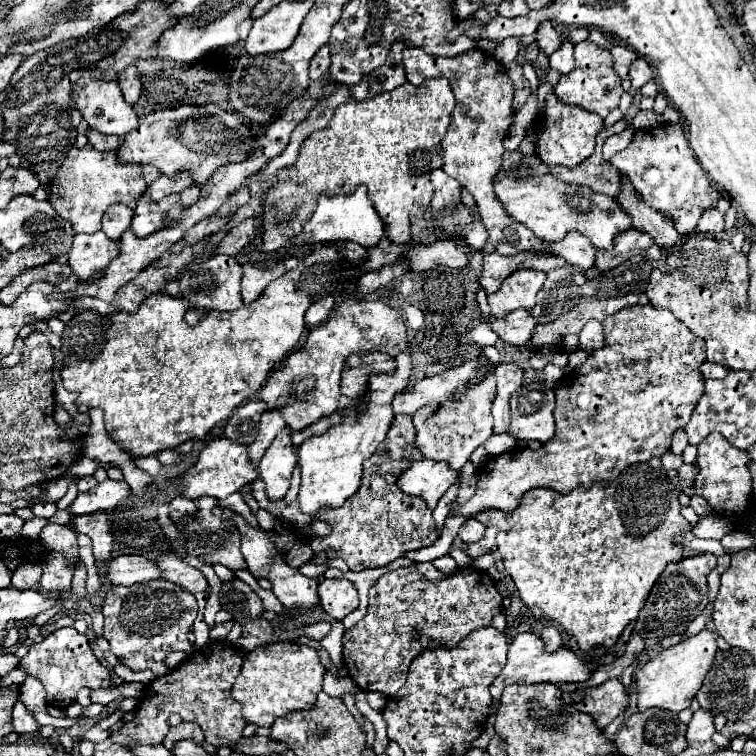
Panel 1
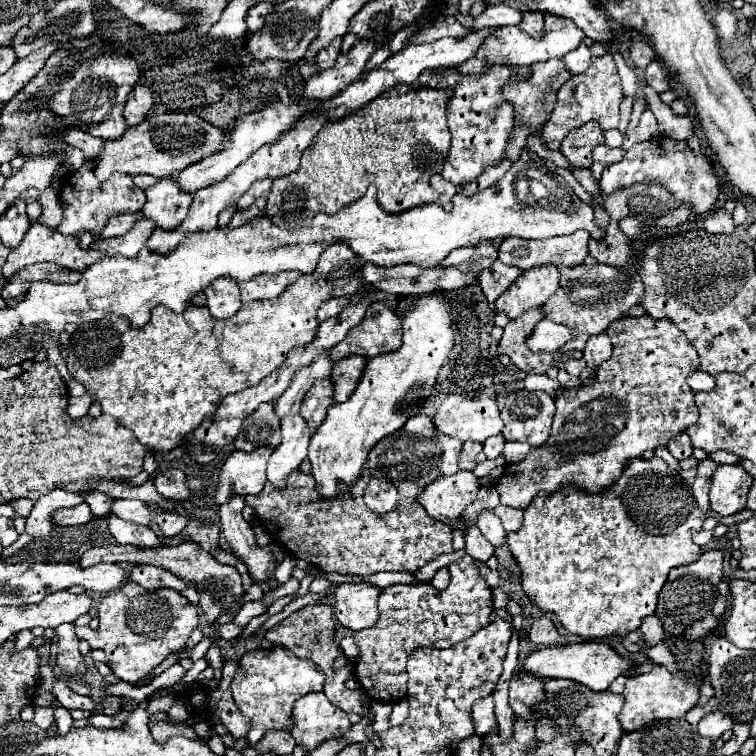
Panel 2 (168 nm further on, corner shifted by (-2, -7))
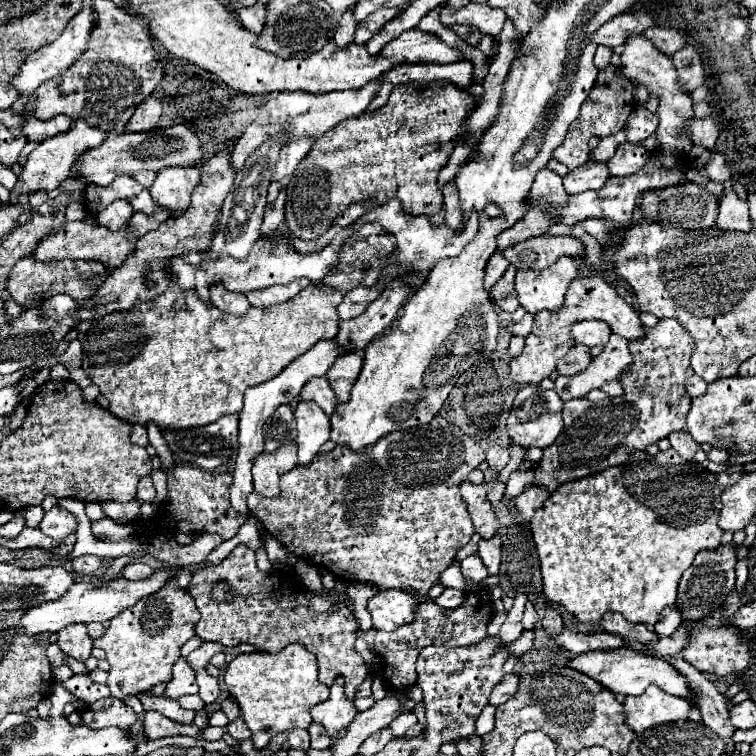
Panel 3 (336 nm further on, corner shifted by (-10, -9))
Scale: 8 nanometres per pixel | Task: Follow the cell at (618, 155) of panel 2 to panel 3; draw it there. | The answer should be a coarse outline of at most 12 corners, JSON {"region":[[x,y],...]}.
{"region":[[588,160],[564,176],[568,194],[600,190],[606,162]]}

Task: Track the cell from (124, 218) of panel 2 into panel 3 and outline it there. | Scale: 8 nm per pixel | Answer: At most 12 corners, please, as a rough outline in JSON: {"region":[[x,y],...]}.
{"region":[[116,200],[100,216],[98,224],[116,232],[128,224],[134,210]]}

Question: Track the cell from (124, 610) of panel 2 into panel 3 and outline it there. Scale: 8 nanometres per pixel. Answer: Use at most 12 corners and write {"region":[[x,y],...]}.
{"region":[[170,580],[114,616],[112,696],[190,724],[194,710],[150,696],[196,636],[194,598]]}

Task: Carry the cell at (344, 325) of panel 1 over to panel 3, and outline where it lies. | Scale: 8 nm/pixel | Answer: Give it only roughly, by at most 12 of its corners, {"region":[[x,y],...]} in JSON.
{"region":[[326,378],[308,380],[300,396],[332,416],[336,394]]}

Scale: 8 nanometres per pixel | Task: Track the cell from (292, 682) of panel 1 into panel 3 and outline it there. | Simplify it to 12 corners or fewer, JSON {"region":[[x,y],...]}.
{"region":[[302,644],[226,668],[252,744],[312,724],[328,698]]}

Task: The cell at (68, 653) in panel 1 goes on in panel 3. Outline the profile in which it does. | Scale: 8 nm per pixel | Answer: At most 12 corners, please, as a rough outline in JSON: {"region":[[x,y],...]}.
{"region":[[84,624],[58,632],[58,646],[76,660],[88,660],[92,638]]}

